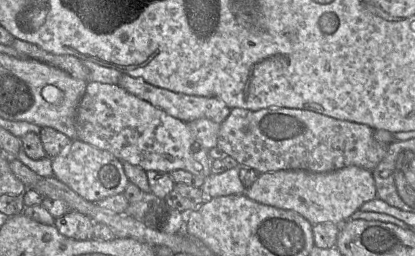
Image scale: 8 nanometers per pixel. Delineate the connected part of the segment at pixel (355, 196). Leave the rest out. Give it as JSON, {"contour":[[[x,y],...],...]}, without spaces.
{"contour":[[[357,166],[322,173],[306,170],[278,170],[261,173],[256,181],[246,188],[244,194],[261,204],[295,211],[312,225],[322,222],[341,225],[349,220],[364,202],[377,197],[372,172]]]}

